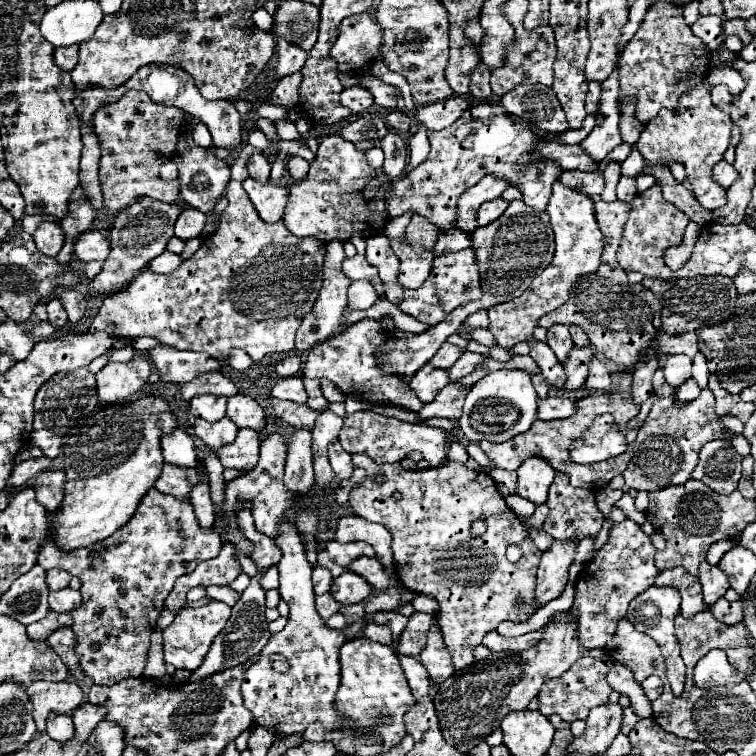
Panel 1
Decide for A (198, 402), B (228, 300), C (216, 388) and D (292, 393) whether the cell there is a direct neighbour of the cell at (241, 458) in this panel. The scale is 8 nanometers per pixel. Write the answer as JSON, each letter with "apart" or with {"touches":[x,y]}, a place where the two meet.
{"A":"apart","B":"apart","C":"apart","D":"apart"}

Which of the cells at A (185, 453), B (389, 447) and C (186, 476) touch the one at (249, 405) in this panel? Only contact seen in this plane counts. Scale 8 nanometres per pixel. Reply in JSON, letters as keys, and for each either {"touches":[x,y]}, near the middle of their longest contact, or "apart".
{"A":"apart","B":"apart","C":"apart"}

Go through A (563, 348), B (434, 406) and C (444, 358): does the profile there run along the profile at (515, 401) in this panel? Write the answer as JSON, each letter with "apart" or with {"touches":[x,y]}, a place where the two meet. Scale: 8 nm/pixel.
{"A":"apart","B":{"touches":[463,404]},"C":"apart"}

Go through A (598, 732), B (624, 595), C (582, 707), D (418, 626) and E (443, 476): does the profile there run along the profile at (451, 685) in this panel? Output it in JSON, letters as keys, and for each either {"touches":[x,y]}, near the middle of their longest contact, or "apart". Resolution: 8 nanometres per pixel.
{"A":"apart","B":{"touches":[577,631]},"C":{"touches":[558,676]},"D":"apart","E":{"touches":[466,666]}}

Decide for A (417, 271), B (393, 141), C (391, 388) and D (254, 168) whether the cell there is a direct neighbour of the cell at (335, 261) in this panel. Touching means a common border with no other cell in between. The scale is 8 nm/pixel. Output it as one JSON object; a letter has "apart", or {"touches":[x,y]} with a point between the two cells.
{"A":"apart","B":"apart","C":{"touches":[326,340]},"D":"apart"}

